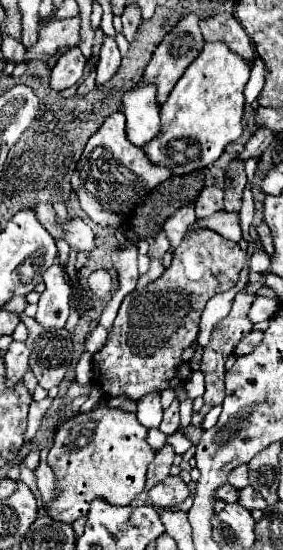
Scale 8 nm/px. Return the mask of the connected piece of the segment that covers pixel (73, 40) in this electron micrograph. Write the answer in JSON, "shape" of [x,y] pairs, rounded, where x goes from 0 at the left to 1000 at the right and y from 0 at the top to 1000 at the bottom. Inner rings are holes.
{"shape":[[[180,29],[166,40],[138,47],[131,76],[110,87],[95,87],[88,105],[173,113],[173,105],[187,105],[201,95],[244,91],[272,84],[272,76],[279,76],[279,29],[237,36]]]}

